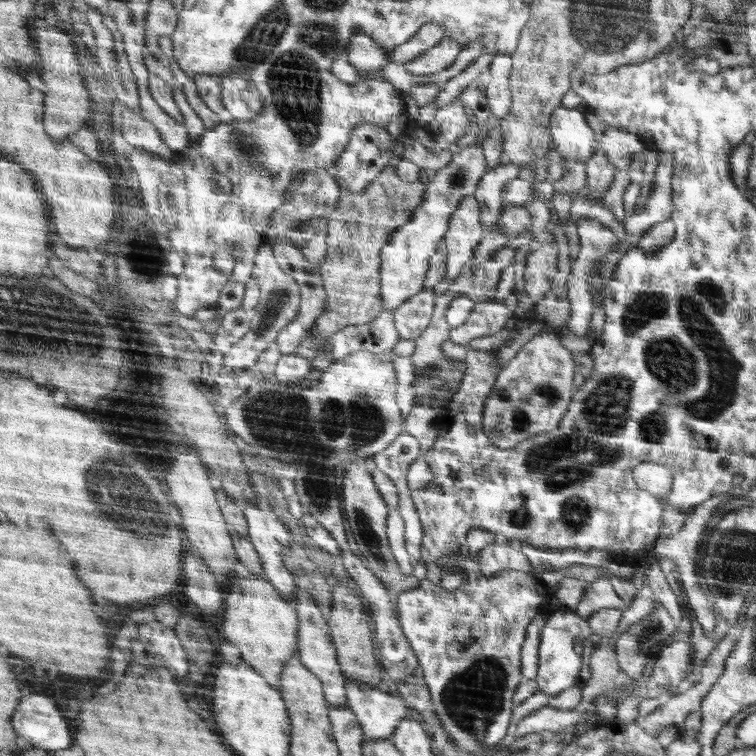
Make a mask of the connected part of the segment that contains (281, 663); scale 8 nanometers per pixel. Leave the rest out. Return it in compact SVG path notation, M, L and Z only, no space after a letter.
M250 573L247 576L232 577L229 586L226 587L228 596L224 600L224 622L222 631L226 639L235 644L240 650L242 661L256 669L274 687L279 688L281 683L281 670L297 656L298 635L300 631L300 618L297 616L296 608L288 600L282 598L278 588L272 584L265 575L255 575Z

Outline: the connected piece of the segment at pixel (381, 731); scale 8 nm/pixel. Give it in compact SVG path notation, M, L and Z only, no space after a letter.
M357 680L346 681L349 703L360 723L365 740L391 739L394 730L406 716L403 698L394 698L382 690Z

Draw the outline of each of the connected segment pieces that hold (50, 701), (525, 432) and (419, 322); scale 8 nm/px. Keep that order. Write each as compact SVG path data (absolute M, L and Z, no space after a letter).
M34 694L22 700L12 720L20 736L46 750L66 750L74 746L70 722L58 702L46 694Z
M546 331L534 335L520 348L501 369L501 374L495 379L491 395L486 398L483 410L483 429L498 448L511 449L519 442L530 438L532 434L550 432L558 428L566 409L569 408L574 391L574 359L571 350L564 348L558 332Z
M423 288L393 310L396 329L402 340L414 341L422 334L433 315L435 298L433 289Z

